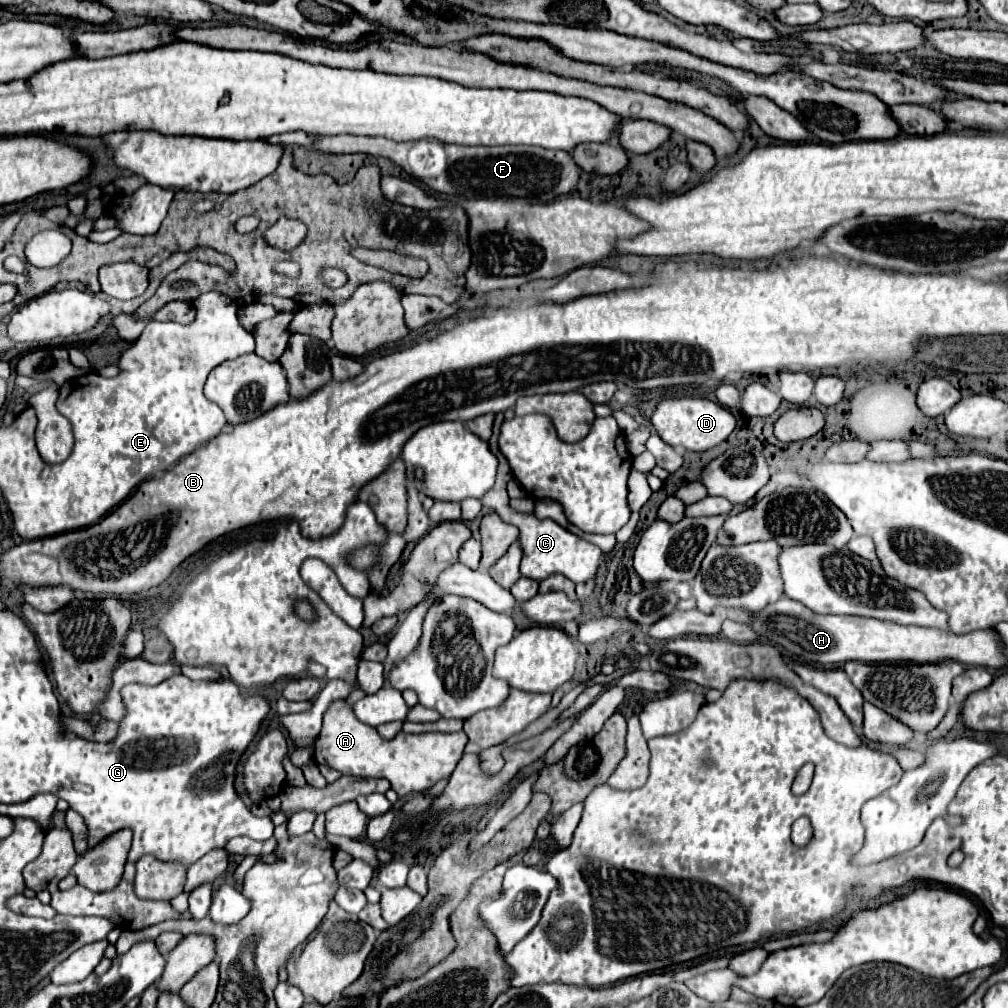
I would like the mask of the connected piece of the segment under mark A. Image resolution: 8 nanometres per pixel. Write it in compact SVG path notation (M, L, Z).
M345 699L333 701L323 713L323 727L315 739L313 761L329 765L343 775L353 777L383 777L389 779L391 789L399 795L411 795L431 789L437 781L449 777L457 767L465 747L465 731L457 733L399 733L393 739L383 739L377 729L361 723L353 715L353 705Z

